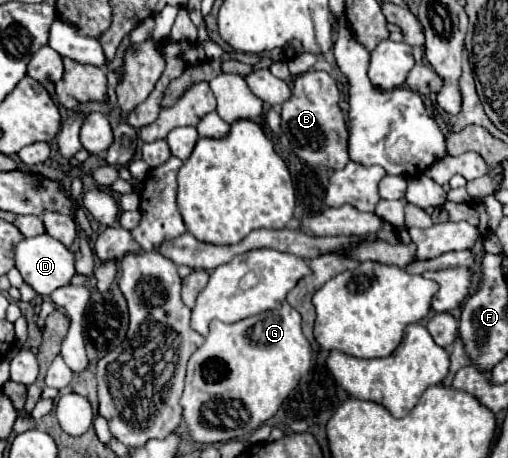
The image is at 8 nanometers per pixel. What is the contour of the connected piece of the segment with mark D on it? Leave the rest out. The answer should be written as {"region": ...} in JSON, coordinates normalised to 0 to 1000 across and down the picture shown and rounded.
{"region":[[[79,511],[79,515],[67,515],[67,520],[47,520],[31,537],[31,585],[39,590],[47,616],[59,620],[79,646],[98,646],[110,629],[138,620],[142,603],[150,598],[146,568],[150,568],[146,550],[138,541],[130,541],[118,524],[110,524],[94,511]]]}

